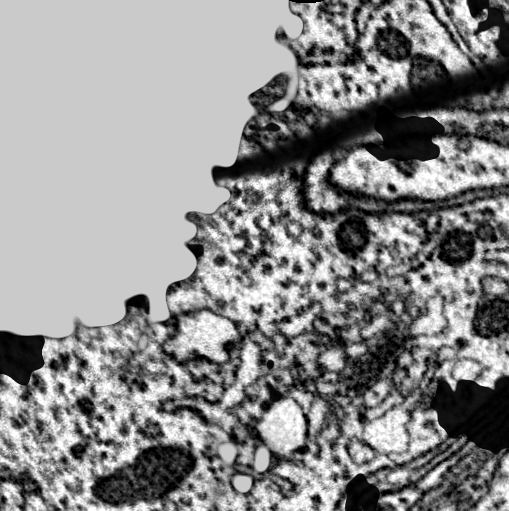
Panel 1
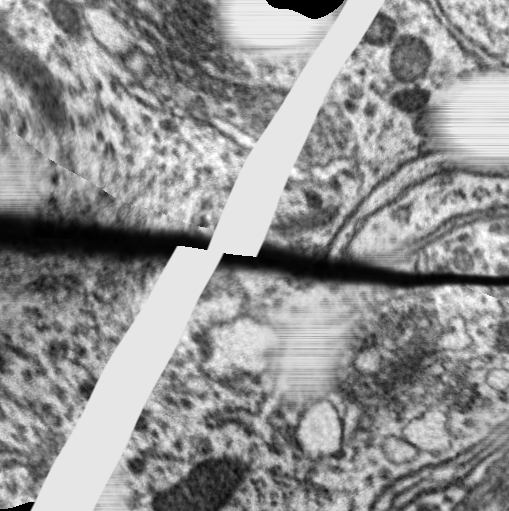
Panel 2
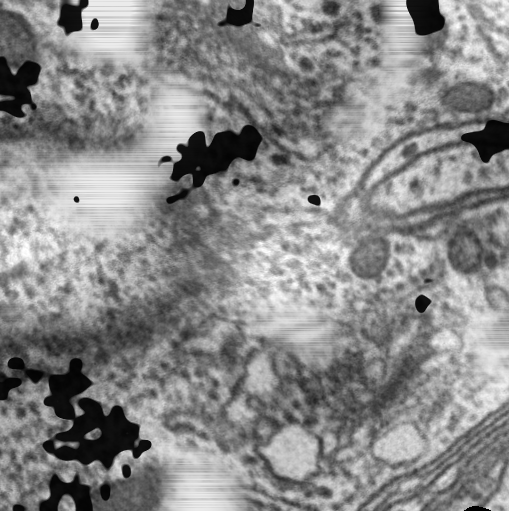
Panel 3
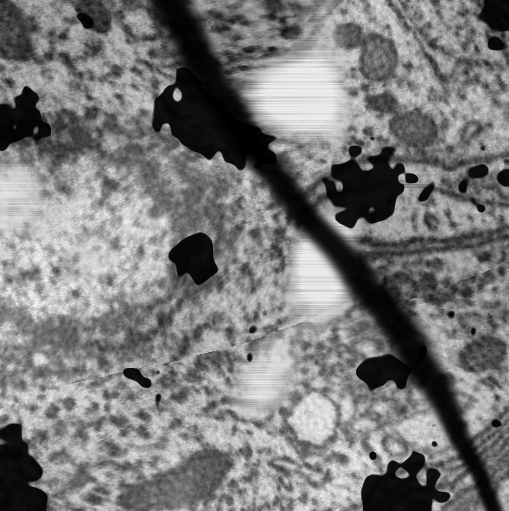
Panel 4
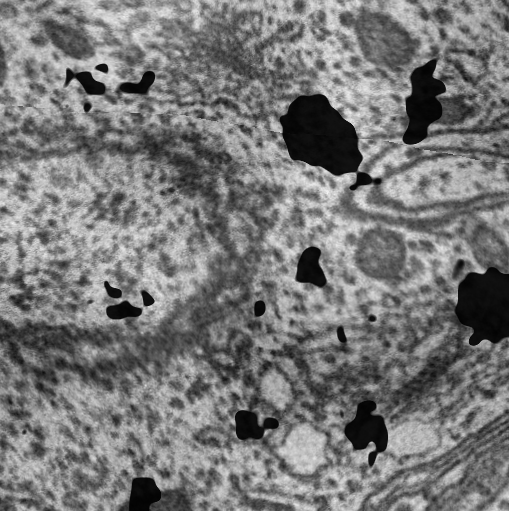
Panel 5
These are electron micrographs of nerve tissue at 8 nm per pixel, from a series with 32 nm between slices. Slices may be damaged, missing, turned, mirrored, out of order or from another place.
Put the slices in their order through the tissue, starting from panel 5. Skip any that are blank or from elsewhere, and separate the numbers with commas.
5, 3, 4, 1, 2

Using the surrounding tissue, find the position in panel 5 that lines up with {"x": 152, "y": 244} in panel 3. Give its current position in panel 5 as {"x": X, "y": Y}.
{"x": 173, "y": 234}

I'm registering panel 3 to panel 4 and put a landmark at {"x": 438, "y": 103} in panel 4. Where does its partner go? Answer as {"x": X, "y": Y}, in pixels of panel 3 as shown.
{"x": 495, "y": 75}

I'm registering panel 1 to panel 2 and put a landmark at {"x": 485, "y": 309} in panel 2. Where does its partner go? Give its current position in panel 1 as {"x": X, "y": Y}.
{"x": 466, "y": 289}

